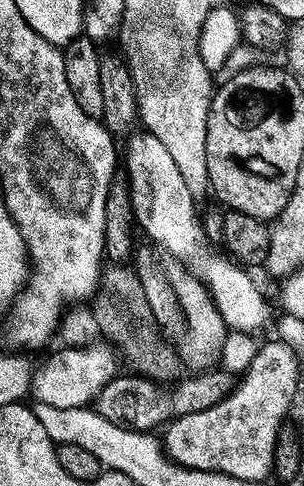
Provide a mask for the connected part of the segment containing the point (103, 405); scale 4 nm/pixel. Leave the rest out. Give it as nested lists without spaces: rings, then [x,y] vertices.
[[[223,369],[205,370],[182,377],[171,388],[134,373],[127,374],[116,375],[100,390],[94,400],[94,408],[110,423],[138,432],[151,432],[176,417],[207,410],[229,395],[238,382],[237,374]]]

